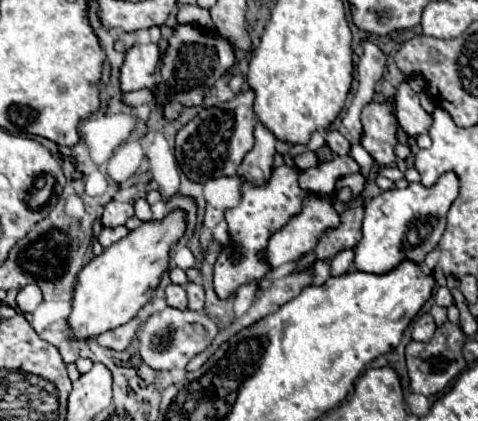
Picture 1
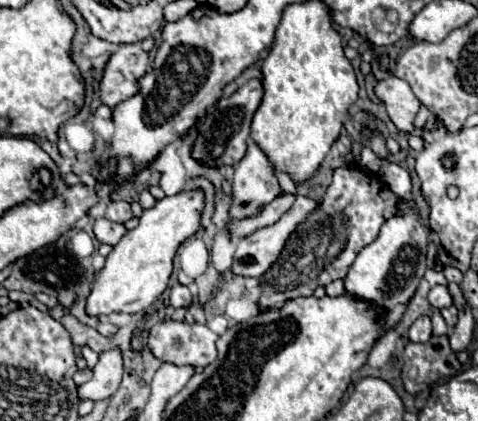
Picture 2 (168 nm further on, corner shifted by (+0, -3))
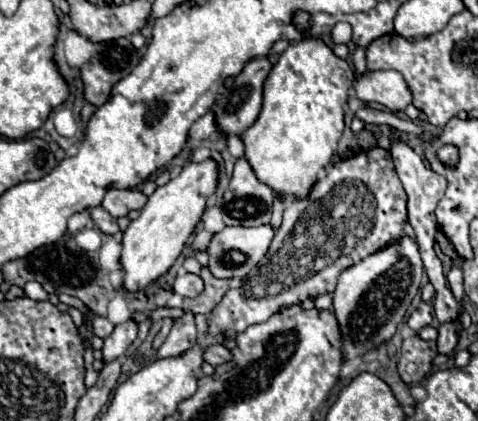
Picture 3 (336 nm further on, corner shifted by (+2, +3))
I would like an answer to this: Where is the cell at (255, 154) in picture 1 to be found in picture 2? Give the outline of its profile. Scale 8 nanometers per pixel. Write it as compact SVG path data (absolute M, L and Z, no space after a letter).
M250 139L246 155L238 161L234 171L230 219L240 221L258 217L278 195L280 187L272 165L260 147Z

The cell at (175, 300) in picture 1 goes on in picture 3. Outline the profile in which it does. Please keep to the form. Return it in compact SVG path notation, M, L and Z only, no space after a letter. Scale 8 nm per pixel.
M180 271L176 281L174 281L174 293L182 295L182 297L196 297L198 293L202 293L204 289L204 283L198 275L192 275L192 273L184 273Z

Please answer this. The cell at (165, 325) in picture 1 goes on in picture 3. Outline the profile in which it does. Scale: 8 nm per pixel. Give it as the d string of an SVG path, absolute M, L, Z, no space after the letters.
M206 345L202 357L210 365L220 365L220 361L228 361L228 349L224 345Z

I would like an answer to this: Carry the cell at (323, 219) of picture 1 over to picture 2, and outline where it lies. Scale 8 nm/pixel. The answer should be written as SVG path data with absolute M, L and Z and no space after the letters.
M298 195L296 201L294 201L294 205L280 217L280 221L276 221L274 225L256 229L254 233L242 237L242 239L238 241L236 251L234 251L232 273L234 273L234 275L242 275L242 277L260 277L260 275L264 275L264 273L272 267L272 263L278 259L278 255L280 255L280 251L284 249L284 245L286 245L290 233L296 229L296 225L300 225L300 223L306 219L306 215L308 215L310 211L316 209L316 205L318 205L318 203L312 201L310 197Z

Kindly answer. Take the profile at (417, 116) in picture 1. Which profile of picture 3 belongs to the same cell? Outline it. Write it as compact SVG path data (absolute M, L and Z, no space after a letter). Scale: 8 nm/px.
M368 71L356 81L354 91L358 99L380 103L394 113L404 111L412 103L412 91L396 71Z

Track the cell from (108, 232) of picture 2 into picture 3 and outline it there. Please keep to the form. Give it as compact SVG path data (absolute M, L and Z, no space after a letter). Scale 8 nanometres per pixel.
M94 207L94 209L90 211L90 215L92 215L94 225L96 225L102 233L106 233L106 235L114 235L114 233L120 231L116 219L114 219L108 211L104 211L102 207Z

